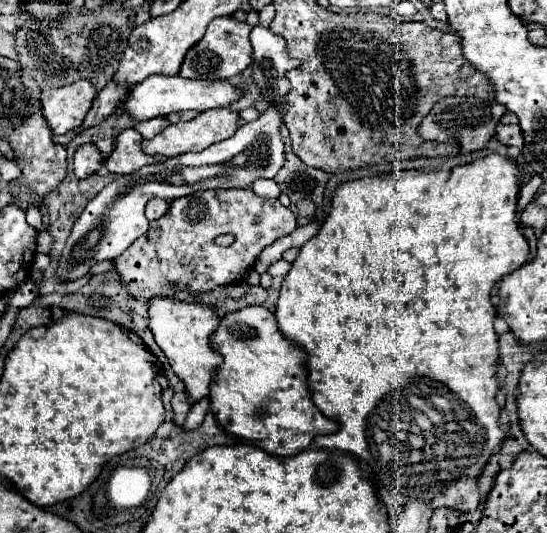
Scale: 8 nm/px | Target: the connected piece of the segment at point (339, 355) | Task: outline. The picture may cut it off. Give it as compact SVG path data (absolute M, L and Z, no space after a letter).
M492 152L482 158L474 158L468 164L454 166L454 168L438 168L438 170L404 170L396 174L382 174L382 176L366 176L358 180L340 182L332 194L330 212L320 228L320 232L310 238L302 248L298 258L292 262L290 272L284 276L280 298L276 304L276 320L280 332L294 342L298 348L306 352L306 366L308 366L308 390L312 394L314 404L324 412L328 418L340 422L340 430L334 434L326 434L314 440L320 448L342 450L360 456L366 460L378 480L392 488L436 488L448 486L452 482L462 482L468 478L468 496L466 488L456 490L440 490L436 494L416 494L414 498L428 498L432 508L462 508L462 512L470 512L478 508L478 484L476 478L482 472L482 466L488 462L490 454L494 454L502 440L504 432L498 428L500 406L496 404L498 392L498 378L494 374L494 364L498 362L498 336L494 332L494 318L496 312L490 304L492 286L502 276L514 272L528 260L528 242L518 226L516 208L518 208L518 194L520 194L520 178L524 176L524 166L516 160L510 160L498 152Z

